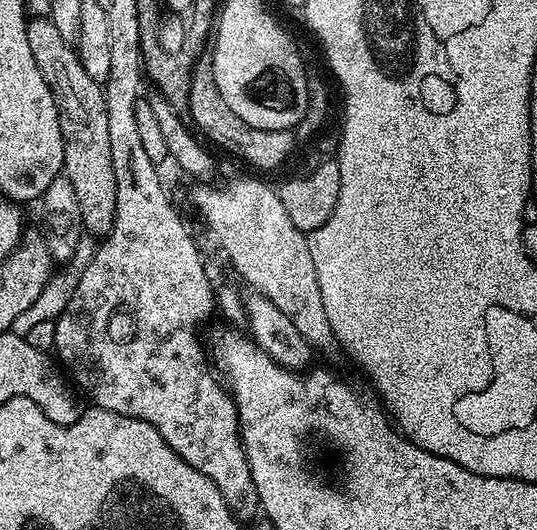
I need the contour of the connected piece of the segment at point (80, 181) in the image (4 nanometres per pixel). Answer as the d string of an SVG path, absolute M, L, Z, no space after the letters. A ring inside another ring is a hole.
M31 18L27 21L29 34L29 50L33 50L33 62L37 62L37 70L41 70L41 78L49 86L59 108L59 125L63 135L63 170L62 175L69 178L77 194L78 205L81 208L81 218L84 229L96 238L106 237L111 227L115 225L117 210L117 178L113 175L113 157L109 150L109 114L105 110L103 88L85 74L85 66L81 66L78 51L53 26L50 18Z

